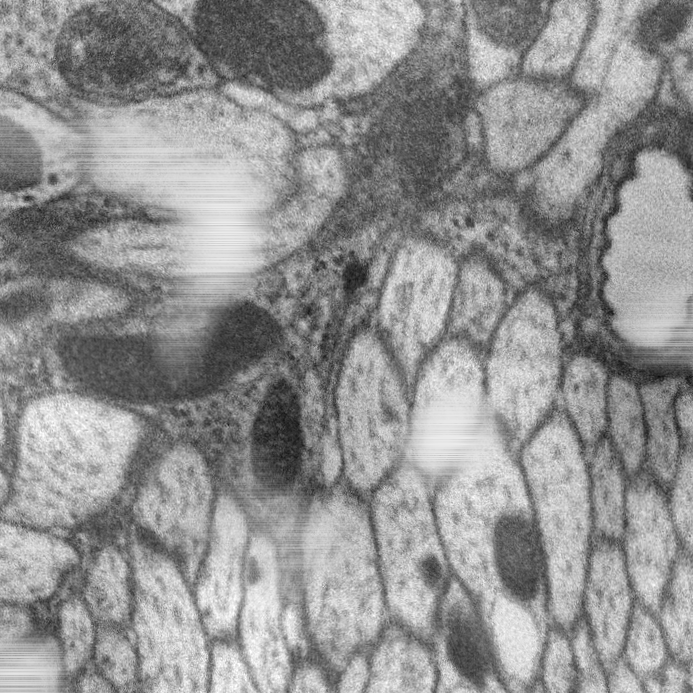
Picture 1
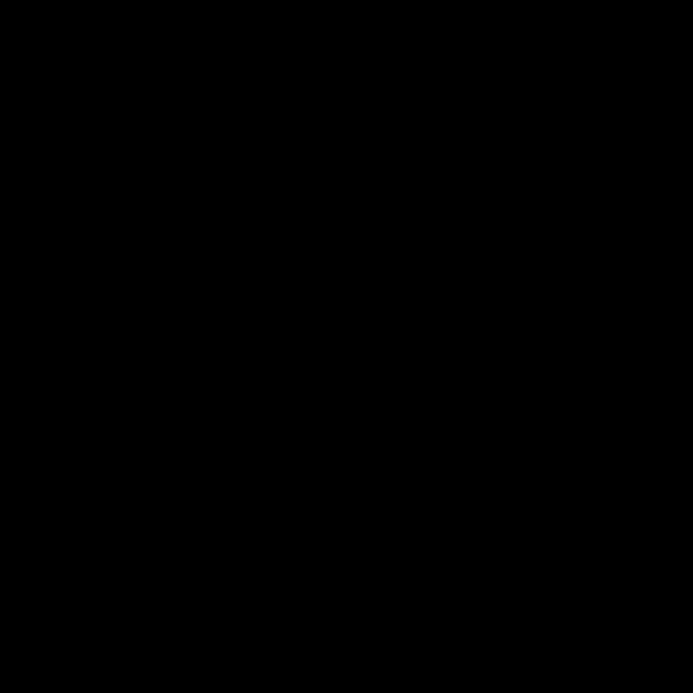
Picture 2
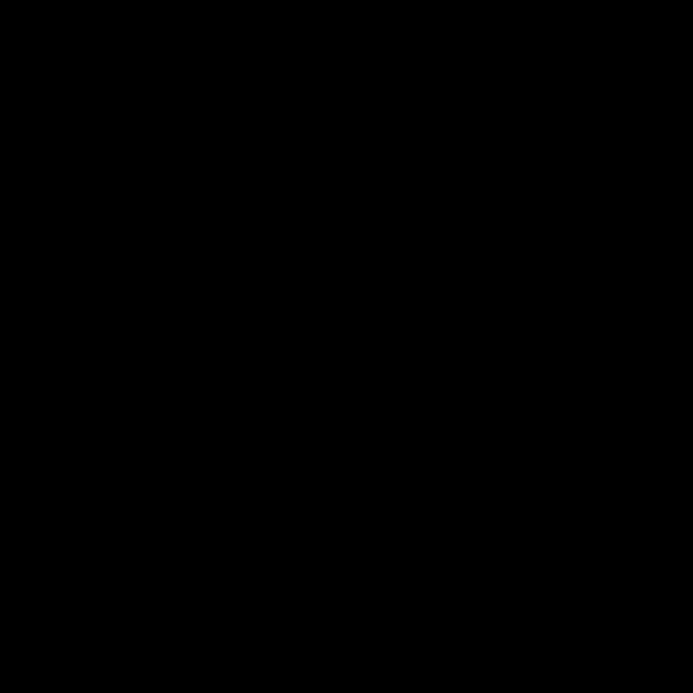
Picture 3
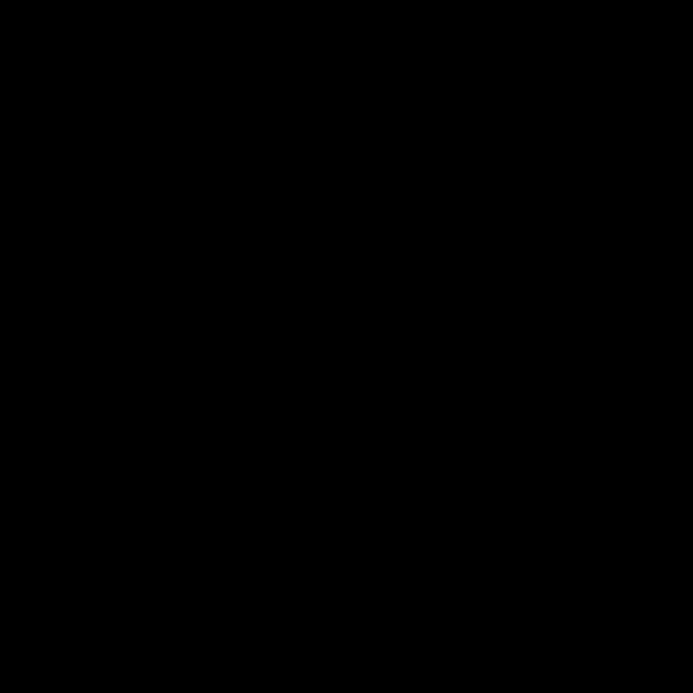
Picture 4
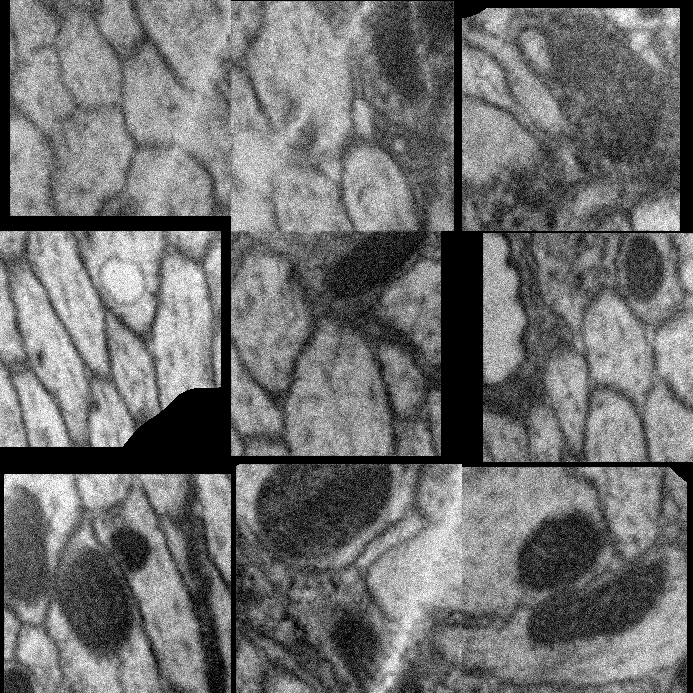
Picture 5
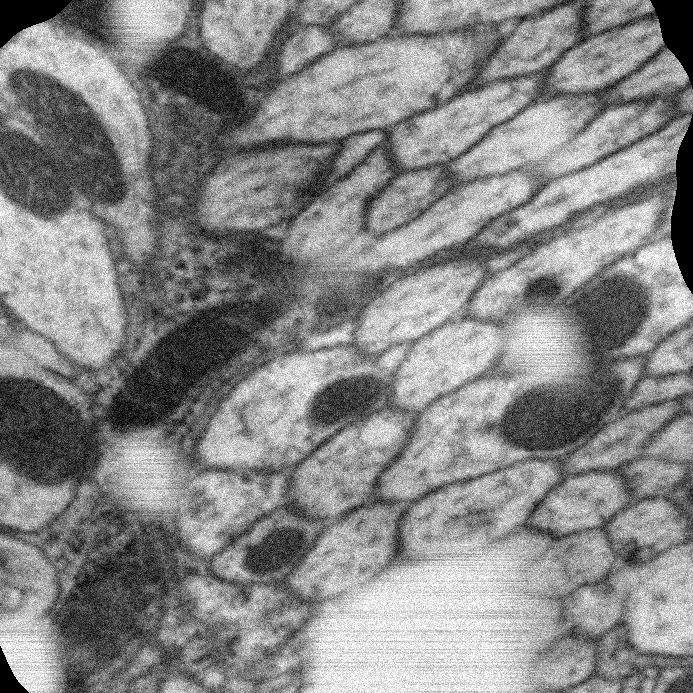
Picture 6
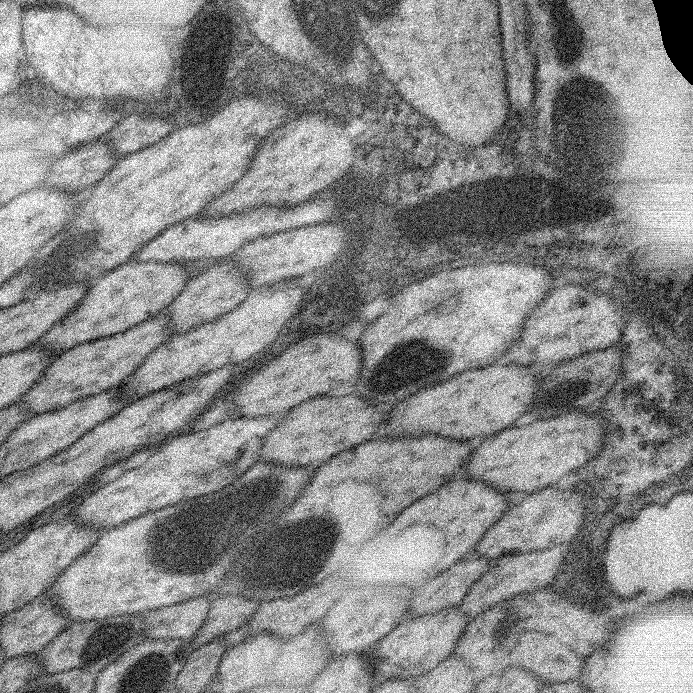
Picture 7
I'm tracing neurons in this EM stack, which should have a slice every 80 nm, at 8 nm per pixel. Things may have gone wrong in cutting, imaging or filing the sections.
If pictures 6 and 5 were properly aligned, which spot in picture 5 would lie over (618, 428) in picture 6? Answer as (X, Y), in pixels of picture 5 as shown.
(225, 116)

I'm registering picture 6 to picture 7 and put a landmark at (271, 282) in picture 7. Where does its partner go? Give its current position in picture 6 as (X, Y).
(334, 249)

